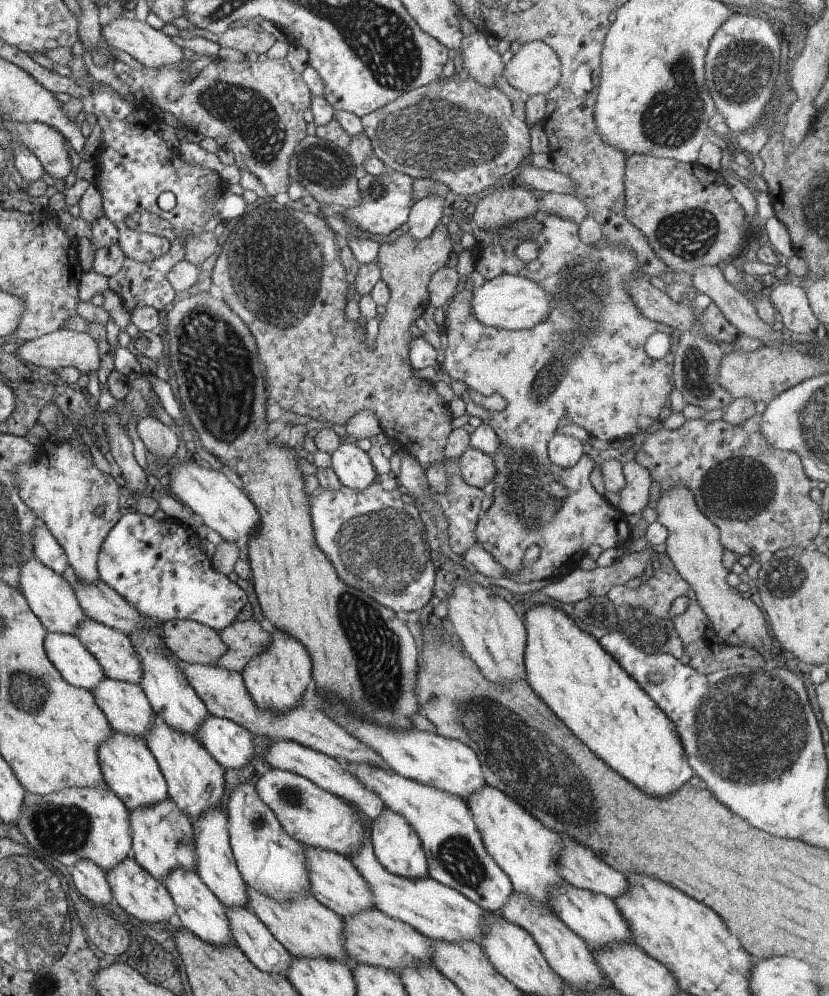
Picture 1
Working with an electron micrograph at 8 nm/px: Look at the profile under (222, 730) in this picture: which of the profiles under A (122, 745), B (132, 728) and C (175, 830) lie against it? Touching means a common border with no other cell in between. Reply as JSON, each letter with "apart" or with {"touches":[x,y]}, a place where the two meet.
{"A":"apart","B":"apart","C":"apart"}

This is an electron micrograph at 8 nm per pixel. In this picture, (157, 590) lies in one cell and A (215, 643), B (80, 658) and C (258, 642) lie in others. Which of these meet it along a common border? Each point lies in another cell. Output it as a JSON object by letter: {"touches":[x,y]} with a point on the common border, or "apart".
{"A":{"touches":[193,620]},"B":"apart","C":{"touches":[227,625]}}

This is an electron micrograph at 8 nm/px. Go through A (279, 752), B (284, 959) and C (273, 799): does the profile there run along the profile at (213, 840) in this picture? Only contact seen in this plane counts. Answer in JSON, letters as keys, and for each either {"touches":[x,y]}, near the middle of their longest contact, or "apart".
{"A":"apart","B":{"touches":[235,906]},"C":"apart"}

